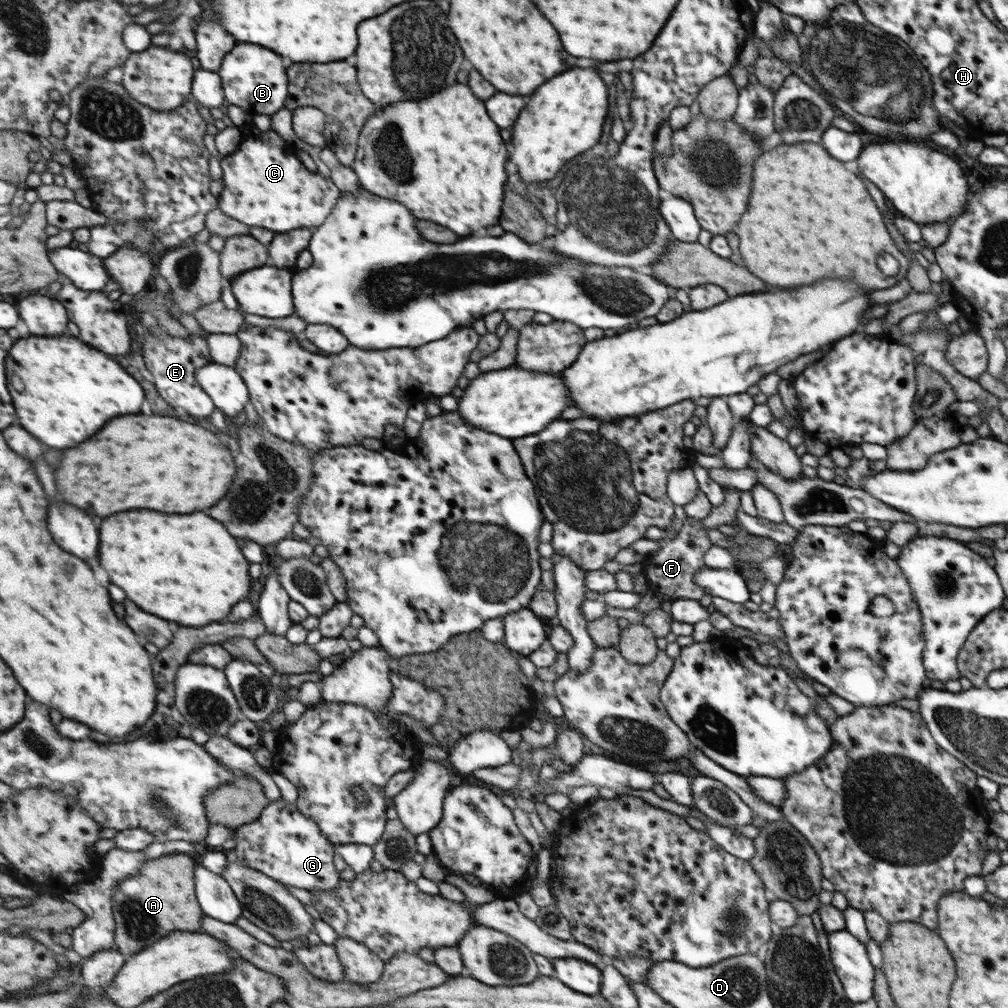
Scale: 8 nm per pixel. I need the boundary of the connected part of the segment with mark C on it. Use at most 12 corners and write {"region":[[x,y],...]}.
{"region":[[249,123],[221,157],[219,209],[289,232],[343,196],[285,138]]}

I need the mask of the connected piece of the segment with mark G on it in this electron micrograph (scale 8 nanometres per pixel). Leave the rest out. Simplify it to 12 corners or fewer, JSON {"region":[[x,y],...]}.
{"region":[[282,797],[236,829],[229,863],[307,891],[342,882],[336,848]]}

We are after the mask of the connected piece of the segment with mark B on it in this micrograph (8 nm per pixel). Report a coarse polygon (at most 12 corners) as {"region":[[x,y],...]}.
{"region":[[237,43],[218,73],[228,104],[272,115],[293,62]]}

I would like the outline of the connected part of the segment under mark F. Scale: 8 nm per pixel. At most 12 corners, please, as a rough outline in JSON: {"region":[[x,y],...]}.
{"region":[[697,489],[681,529],[659,539],[641,574],[662,600],[701,598],[692,574],[712,545],[691,519],[712,504]]}

